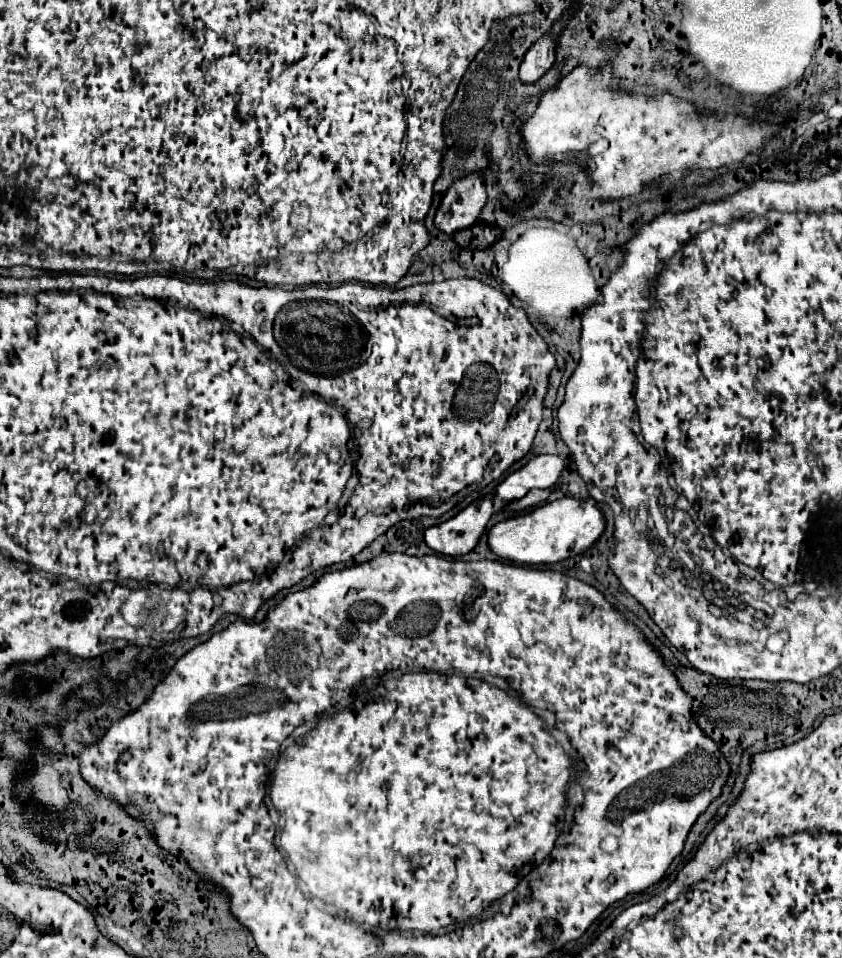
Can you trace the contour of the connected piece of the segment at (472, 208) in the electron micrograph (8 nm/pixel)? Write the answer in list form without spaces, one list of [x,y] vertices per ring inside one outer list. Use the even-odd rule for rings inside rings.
[[[463,176],[449,186],[449,192],[445,192],[435,214],[435,224],[447,234],[469,228],[477,222],[485,202],[485,178]]]

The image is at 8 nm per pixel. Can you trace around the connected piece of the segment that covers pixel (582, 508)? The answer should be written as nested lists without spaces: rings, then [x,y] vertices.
[[[559,498],[555,502],[545,502],[529,514],[519,514],[495,524],[489,534],[489,548],[501,556],[505,562],[515,564],[547,564],[561,562],[575,554],[581,554],[593,546],[605,530],[605,518],[593,500],[579,498]]]

